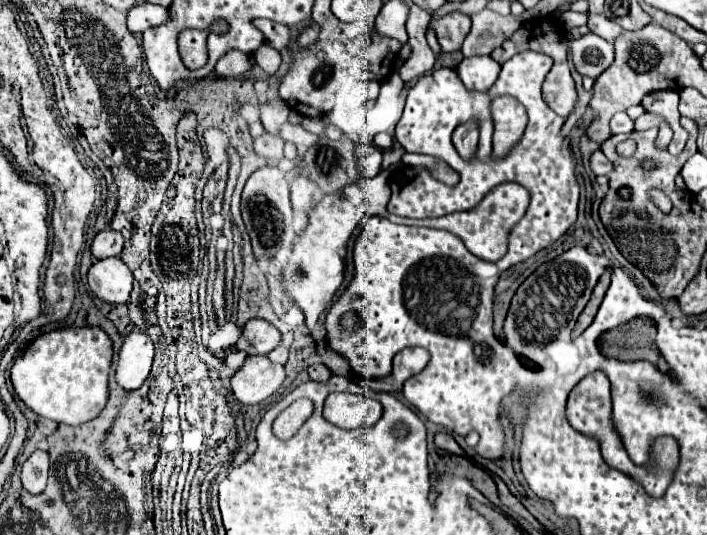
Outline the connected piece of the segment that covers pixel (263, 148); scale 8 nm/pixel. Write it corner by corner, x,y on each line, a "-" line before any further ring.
265,133
255,139
255,153
259,153
259,157
265,157
271,163
279,163
283,159
283,139

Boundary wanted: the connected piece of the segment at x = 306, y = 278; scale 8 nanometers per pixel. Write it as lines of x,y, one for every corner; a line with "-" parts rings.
389,171
379,173
373,179
361,179
357,183
351,183
343,187
341,195
325,195
323,201
313,209
309,223
295,243
293,253
297,253
297,259
291,257
291,263
283,271
283,281
287,283
293,299
299,303
299,307
305,313
305,323
313,331
313,339
321,341
325,337
325,329
317,323
323,309
331,303
335,291
343,283
343,269
345,269
345,255
347,255
347,241
355,227
371,217
371,215
387,215
385,205
391,197
389,189

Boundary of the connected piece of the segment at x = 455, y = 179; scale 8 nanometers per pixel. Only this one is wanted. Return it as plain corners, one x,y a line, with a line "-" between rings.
405,153
401,159
405,165
411,167
423,167
427,169
437,181
453,187
459,183
459,173
455,169
451,169
445,161
437,159
437,157
429,157
429,155
417,155
417,153

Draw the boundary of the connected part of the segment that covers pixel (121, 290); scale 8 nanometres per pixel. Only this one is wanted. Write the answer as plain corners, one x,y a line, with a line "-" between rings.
119,257
95,261
89,269
91,291
107,303
127,303
131,283
133,283
131,269

